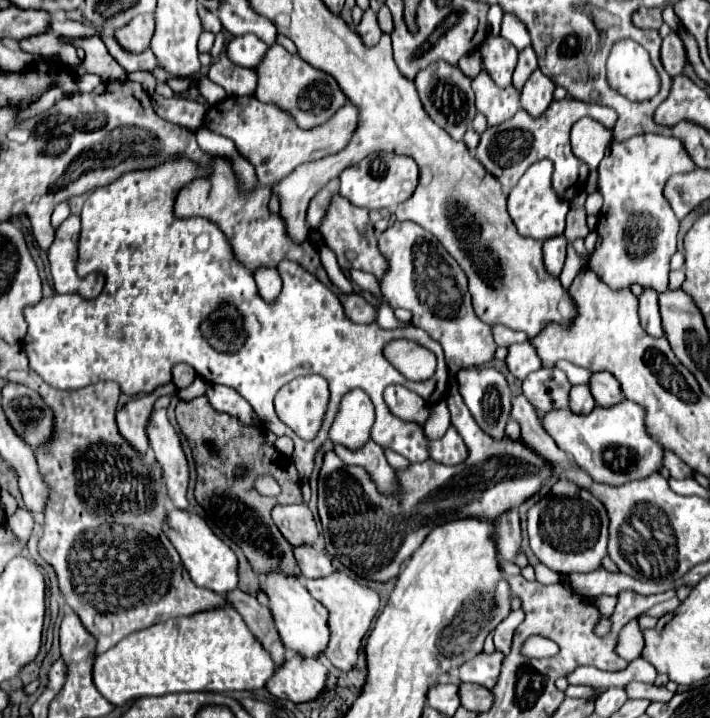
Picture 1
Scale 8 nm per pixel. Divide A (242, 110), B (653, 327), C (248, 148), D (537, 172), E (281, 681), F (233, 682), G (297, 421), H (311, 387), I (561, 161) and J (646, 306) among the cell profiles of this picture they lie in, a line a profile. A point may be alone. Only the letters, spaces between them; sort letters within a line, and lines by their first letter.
A C
B J
D
E
F
G H
I

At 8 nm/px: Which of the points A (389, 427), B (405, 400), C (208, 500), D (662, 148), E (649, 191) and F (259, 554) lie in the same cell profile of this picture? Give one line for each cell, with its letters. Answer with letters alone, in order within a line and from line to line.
A
B
C F
D E

